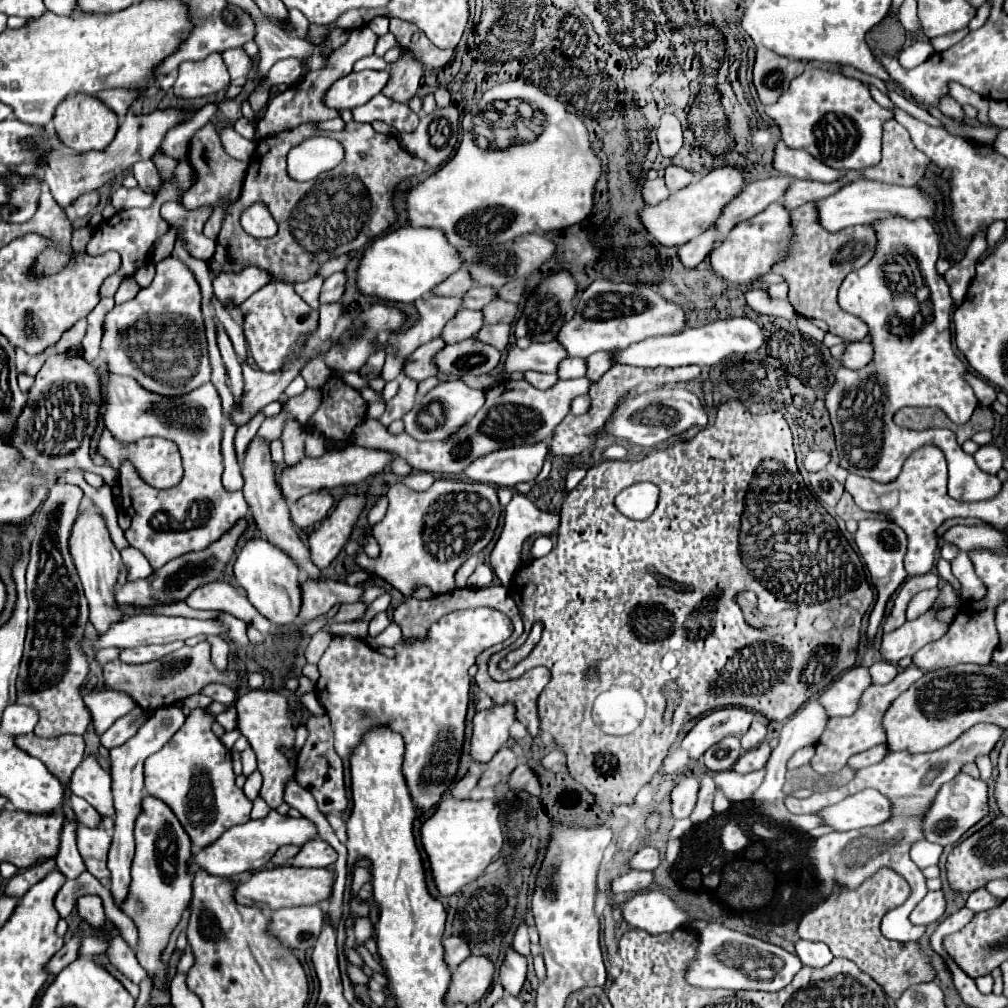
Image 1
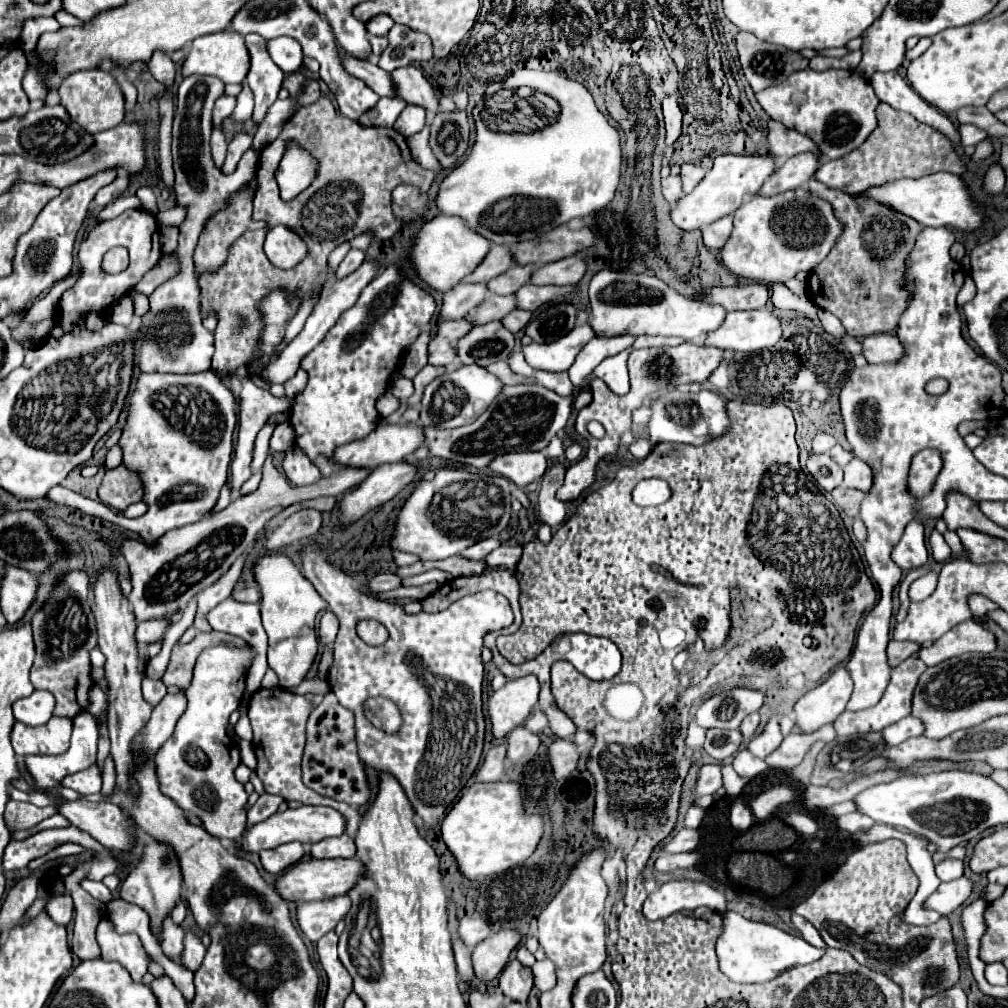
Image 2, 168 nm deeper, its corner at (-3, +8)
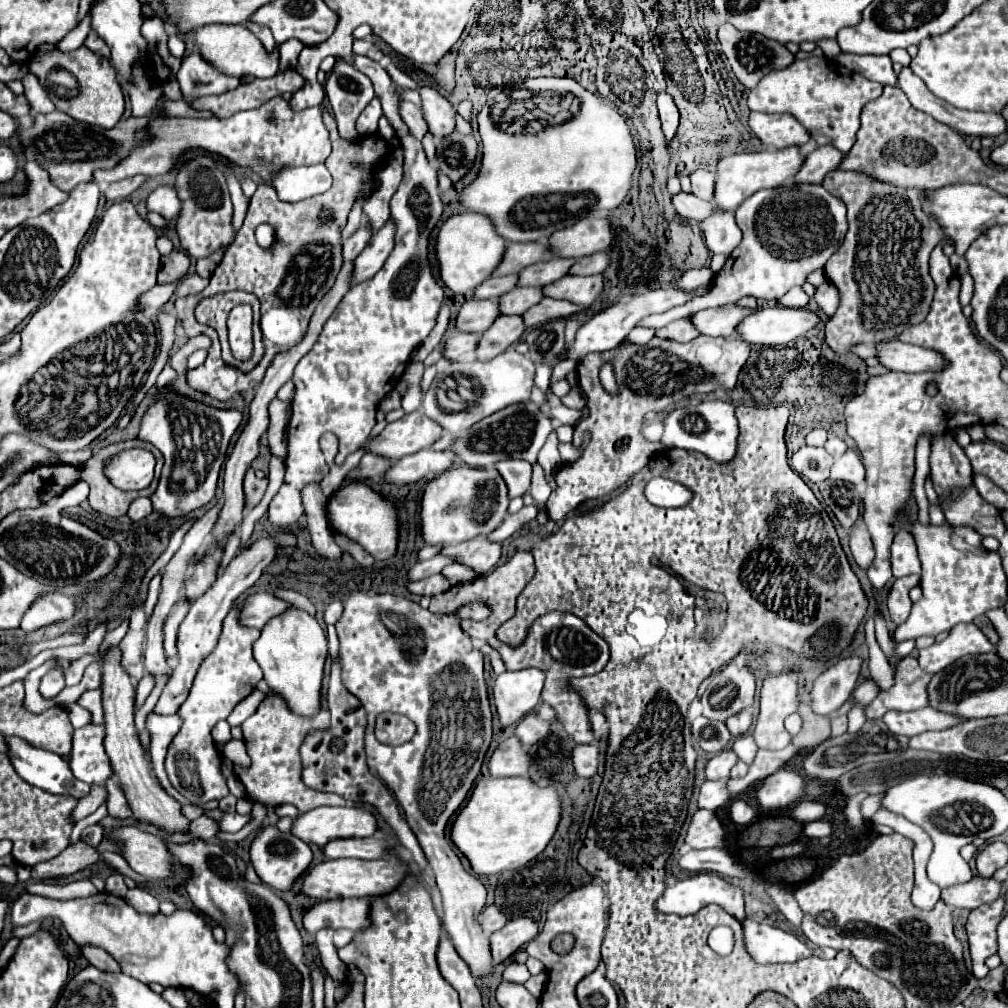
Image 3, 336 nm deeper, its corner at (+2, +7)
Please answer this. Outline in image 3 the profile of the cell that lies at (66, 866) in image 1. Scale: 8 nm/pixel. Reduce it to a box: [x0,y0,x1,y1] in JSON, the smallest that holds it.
[81,946,121,972]

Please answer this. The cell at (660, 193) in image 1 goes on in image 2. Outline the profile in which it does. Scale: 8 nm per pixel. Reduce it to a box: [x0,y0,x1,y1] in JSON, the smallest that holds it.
[662,175,682,205]

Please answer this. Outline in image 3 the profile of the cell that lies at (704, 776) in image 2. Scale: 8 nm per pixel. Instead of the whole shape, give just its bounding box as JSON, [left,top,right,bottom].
[707,750,739,780]

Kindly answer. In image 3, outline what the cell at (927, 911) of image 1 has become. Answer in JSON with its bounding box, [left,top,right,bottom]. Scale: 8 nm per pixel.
[941,878,1001,910]

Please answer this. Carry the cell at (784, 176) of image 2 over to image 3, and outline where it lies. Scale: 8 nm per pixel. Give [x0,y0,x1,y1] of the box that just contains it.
[795,146,843,184]

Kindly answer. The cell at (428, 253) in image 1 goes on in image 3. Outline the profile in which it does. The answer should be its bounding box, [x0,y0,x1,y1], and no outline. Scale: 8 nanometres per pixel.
[437,212,505,296]

